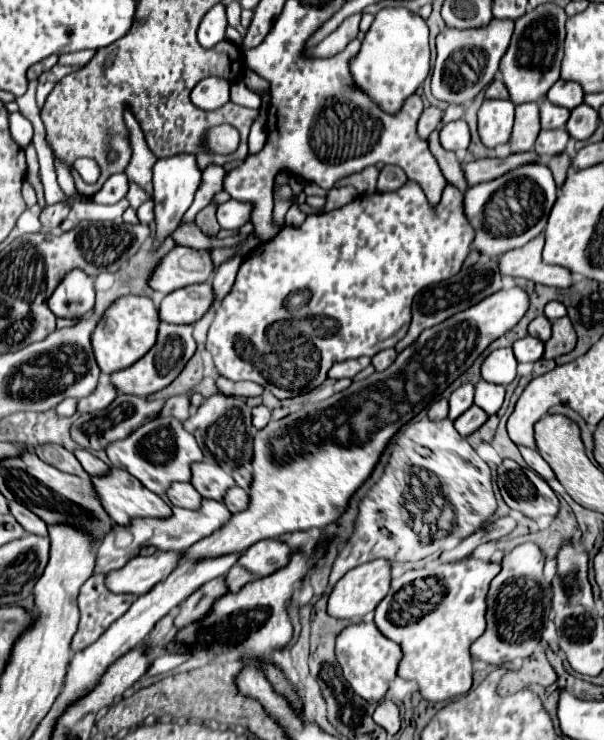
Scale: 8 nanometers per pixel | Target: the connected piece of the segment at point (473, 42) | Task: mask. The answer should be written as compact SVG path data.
M505 18L489 22L489 26L473 28L473 30L457 30L445 28L437 36L437 58L431 76L433 96L445 102L455 104L471 104L471 100L493 80L499 68L499 60L505 54L509 40L513 36L515 22Z

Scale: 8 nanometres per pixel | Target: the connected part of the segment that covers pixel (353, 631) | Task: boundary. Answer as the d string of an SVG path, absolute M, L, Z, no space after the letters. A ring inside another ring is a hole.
M357 622L357 624L347 626L339 634L335 654L337 654L337 662L343 668L343 676L353 686L353 690L363 700L377 706L385 698L391 678L397 676L397 664L401 660L401 648L395 642L391 642L389 638L385 638L373 622L369 622L369 624Z

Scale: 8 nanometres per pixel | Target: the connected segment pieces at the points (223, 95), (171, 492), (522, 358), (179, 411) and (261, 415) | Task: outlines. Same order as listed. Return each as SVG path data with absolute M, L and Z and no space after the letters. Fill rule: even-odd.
M205 78L193 88L191 102L203 110L217 110L229 102L229 86L231 82L223 78Z
M173 482L173 486L167 490L167 496L175 506L189 510L199 510L203 500L201 494L189 482Z
M525 336L521 340L515 340L511 348L513 348L517 362L537 362L543 358L543 342L533 336Z
M171 396L161 412L161 416L175 416L181 422L185 422L189 418L189 398L187 396Z
M257 406L253 408L253 426L259 430L259 428L265 428L265 424L269 424L271 420L271 410L265 408L265 406Z

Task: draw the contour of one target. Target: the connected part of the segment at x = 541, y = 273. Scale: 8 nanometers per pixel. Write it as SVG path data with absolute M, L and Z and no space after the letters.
M539 234L529 242L529 246L521 246L521 250L509 250L499 262L499 270L503 276L511 278L525 278L533 280L543 286L555 286L555 288L569 288L573 284L571 270L561 266L551 266L541 260L545 236Z

